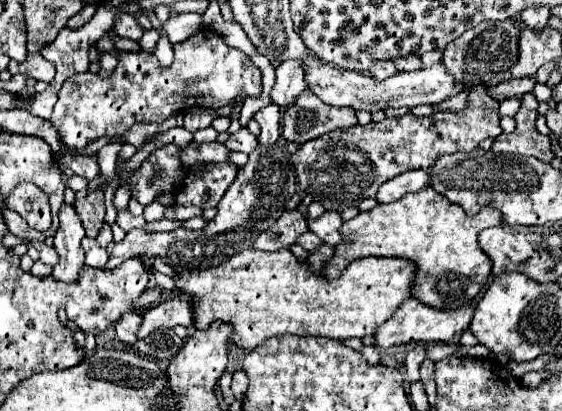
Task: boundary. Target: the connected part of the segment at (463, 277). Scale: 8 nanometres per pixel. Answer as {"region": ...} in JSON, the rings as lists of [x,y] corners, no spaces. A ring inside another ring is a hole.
{"region":[[[427,186],[415,194],[405,194],[403,198],[399,198],[395,202],[377,204],[373,210],[361,212],[353,220],[345,222],[341,230],[347,236],[347,240],[341,242],[339,246],[335,246],[335,256],[327,262],[327,266],[323,268],[323,274],[327,278],[339,278],[347,264],[351,264],[357,258],[365,258],[365,256],[409,258],[417,266],[417,282],[413,288],[413,296],[419,298],[421,302],[425,302],[427,306],[435,306],[435,308],[443,308],[443,310],[459,308],[459,306],[463,306],[463,302],[477,298],[489,280],[489,274],[493,268],[491,258],[487,258],[487,254],[483,254],[483,250],[479,250],[477,238],[483,228],[499,226],[499,224],[503,224],[503,214],[499,214],[499,210],[495,210],[493,206],[485,206],[475,218],[469,218],[463,212],[463,208],[455,206],[453,202],[447,202],[447,198],[443,198],[443,194],[439,194],[437,190],[431,190],[431,186]]]}

